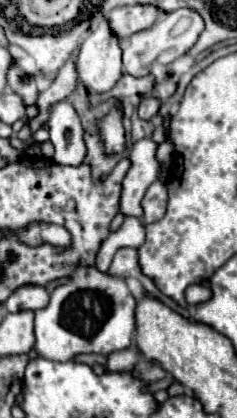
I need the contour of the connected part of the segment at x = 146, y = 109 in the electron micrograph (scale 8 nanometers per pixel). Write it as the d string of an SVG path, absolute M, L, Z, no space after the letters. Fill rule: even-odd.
M144 97L138 105L138 117L140 119L152 119L156 113L158 113L158 107L160 107L160 101L154 99L154 97Z

